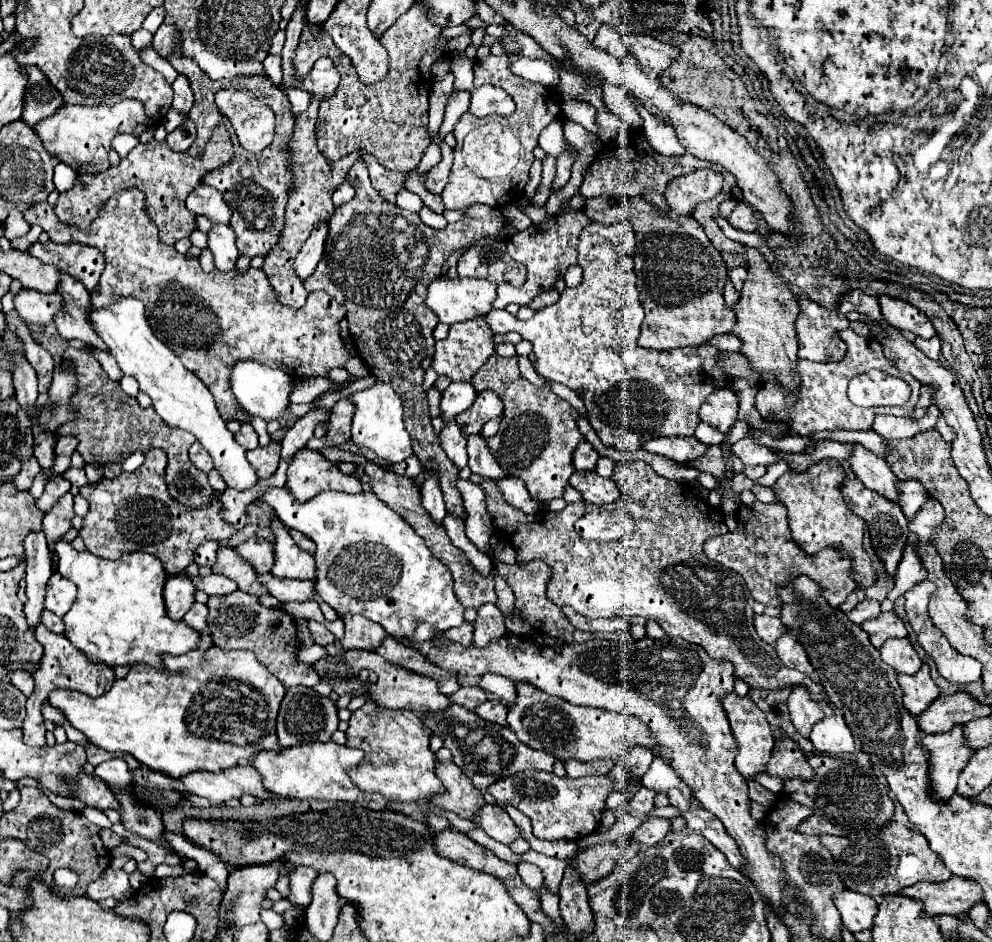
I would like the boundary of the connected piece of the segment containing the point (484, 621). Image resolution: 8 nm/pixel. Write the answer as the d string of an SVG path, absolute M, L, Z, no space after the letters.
M484 603L478 609L476 617L476 631L474 631L474 645L476 647L486 647L490 641L502 637L506 633L502 613L494 603Z

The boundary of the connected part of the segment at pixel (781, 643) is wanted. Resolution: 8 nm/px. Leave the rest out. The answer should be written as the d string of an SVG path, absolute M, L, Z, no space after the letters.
M784 633L778 641L776 641L776 653L780 657L780 661L792 669L798 669L806 675L812 675L812 665L808 661L808 655L804 651L804 647L788 633Z

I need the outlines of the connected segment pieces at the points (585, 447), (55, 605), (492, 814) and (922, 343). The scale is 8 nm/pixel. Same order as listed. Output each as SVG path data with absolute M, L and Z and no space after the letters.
M584 441L584 443L580 443L580 445L576 447L576 451L572 453L572 463L574 463L574 467L576 467L578 471L592 471L598 457L600 457L600 455L594 451L594 447L592 447L588 441Z
M52 573L52 577L48 579L48 585L46 585L46 603L44 607L48 611L52 611L54 615L62 617L72 601L76 597L76 585L68 579L64 579L60 573Z
M484 805L472 819L472 823L480 829L484 829L494 841L500 841L504 845L510 845L514 839L520 837L518 827L512 823L506 811L502 811L498 805Z
M916 337L916 341L914 341L914 345L928 357L928 359L934 359L934 361L938 361L940 359L940 341L938 341L938 337L934 337L934 339L920 339L920 337Z

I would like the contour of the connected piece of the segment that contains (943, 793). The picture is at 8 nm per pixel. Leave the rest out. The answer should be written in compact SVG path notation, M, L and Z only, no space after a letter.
M956 725L948 733L924 735L920 745L928 751L928 781L932 783L932 795L944 803L956 791L958 775L962 767L968 763L974 751L966 747L966 739L962 737L962 725Z

